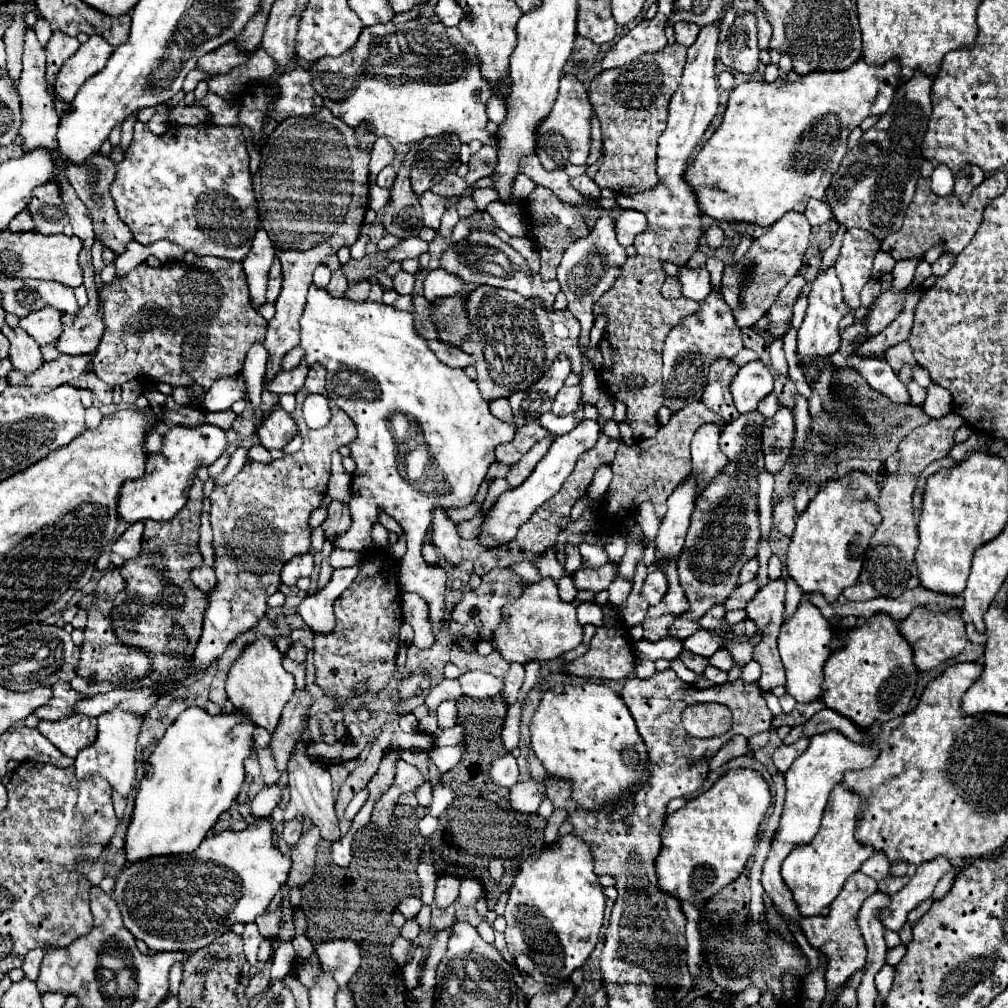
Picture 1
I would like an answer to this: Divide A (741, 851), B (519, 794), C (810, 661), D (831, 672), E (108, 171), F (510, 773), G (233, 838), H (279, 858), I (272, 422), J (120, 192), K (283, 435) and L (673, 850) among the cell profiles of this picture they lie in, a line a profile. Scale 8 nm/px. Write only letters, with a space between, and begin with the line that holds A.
A L
B
C
D
E
F
G H
I K
J

